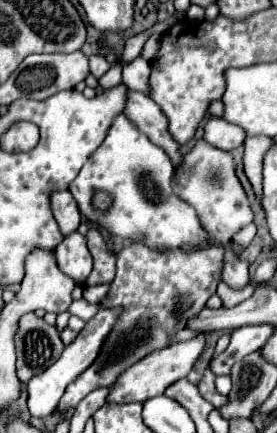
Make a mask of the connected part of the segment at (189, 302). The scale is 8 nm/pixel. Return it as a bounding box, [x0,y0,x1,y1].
[58,245,222,411]

